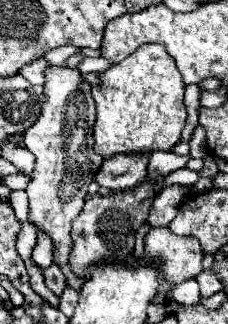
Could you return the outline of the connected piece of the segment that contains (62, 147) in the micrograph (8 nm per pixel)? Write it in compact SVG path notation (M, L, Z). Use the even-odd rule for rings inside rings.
M47 67L45 69L45 105L39 121L25 131L25 147L35 155L35 167L27 185L29 197L29 221L53 241L53 263L63 269L67 287L79 291L83 279L75 277L67 265L71 253L71 221L81 213L89 183L95 181L103 157L93 151L93 123L95 103L91 97L91 85L81 81L77 69Z

